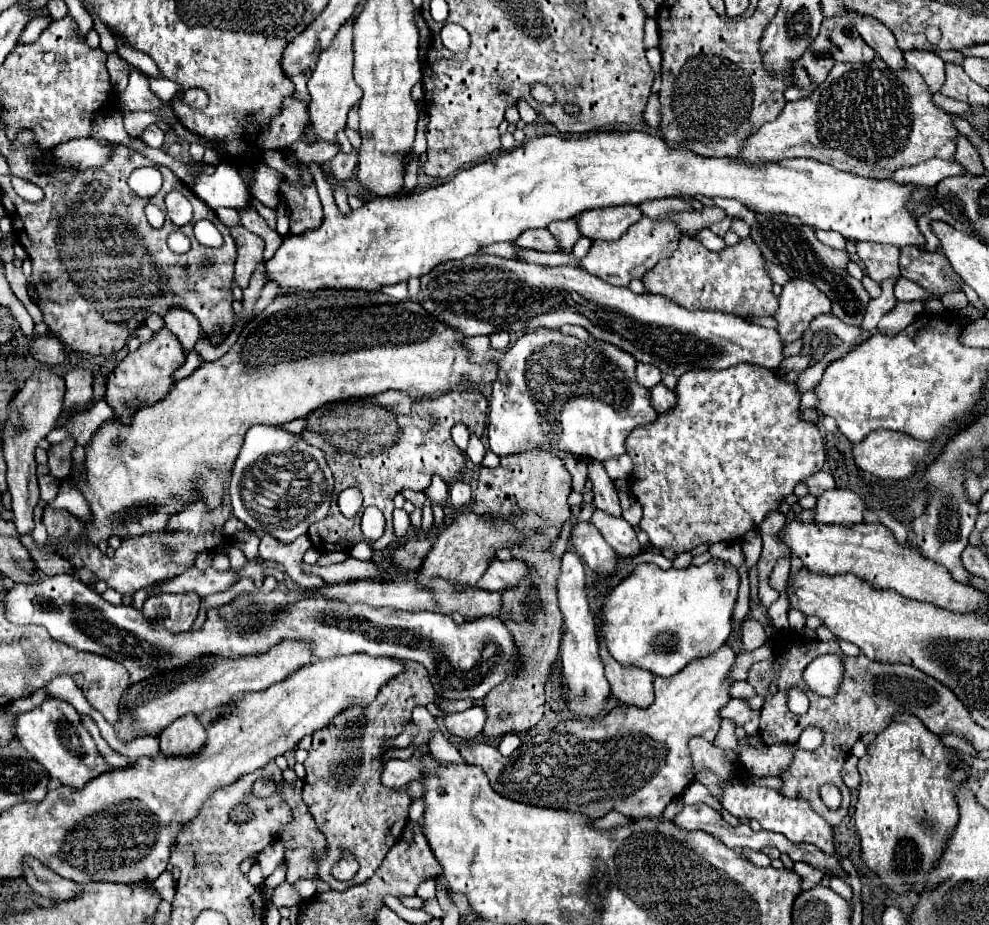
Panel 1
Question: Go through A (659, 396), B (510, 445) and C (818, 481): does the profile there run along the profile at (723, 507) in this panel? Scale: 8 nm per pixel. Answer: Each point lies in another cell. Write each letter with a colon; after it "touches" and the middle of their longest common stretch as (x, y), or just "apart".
A: touches (675, 406)
B: touches (636, 427)
C: touches (811, 475)

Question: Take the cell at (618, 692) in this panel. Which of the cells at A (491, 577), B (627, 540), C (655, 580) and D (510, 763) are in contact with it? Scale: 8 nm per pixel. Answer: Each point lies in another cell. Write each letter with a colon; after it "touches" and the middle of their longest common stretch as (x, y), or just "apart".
A: apart
B: apart
C: touches (621, 663)
D: touches (640, 707)

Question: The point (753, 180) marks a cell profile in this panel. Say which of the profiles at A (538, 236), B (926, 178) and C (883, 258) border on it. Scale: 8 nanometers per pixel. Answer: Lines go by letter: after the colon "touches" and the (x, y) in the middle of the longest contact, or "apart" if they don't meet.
A: touches (527, 230)
B: touches (902, 182)
C: touches (880, 242)

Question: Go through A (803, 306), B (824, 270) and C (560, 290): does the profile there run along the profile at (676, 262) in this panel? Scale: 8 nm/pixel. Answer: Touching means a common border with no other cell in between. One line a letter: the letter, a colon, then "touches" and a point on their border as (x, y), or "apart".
A: touches (777, 307)
B: touches (757, 247)
C: touches (695, 309)

